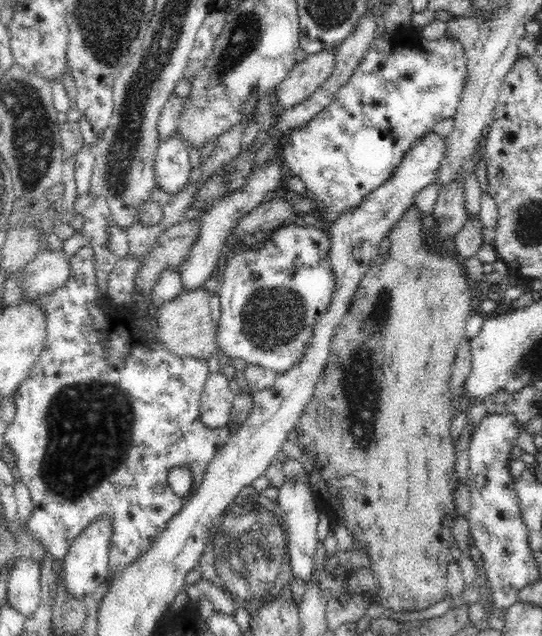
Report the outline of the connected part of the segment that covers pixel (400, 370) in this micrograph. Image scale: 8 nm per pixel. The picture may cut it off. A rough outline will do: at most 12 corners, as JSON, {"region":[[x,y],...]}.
{"region":[[413,203],[294,441],[375,603],[449,596],[464,266]]}

